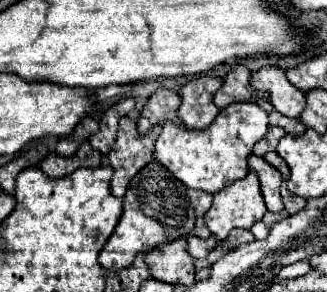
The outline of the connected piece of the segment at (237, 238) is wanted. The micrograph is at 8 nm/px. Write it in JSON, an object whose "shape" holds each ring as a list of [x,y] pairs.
{"shape":[[[233,229],[231,231],[231,235],[227,237],[227,241],[225,241],[225,249],[227,251],[231,251],[231,249],[237,249],[239,245],[243,245],[243,243],[249,243],[249,241],[253,241],[255,237],[253,237],[253,233],[251,231],[243,231],[243,229]]]}

